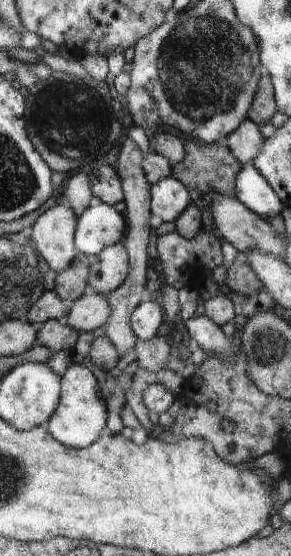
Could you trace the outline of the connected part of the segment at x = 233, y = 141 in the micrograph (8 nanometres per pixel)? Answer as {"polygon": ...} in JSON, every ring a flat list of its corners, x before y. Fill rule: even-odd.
{"polygon":[[250,119,244,120,243,124,226,138,229,150,242,167,253,165,252,162,264,148,264,139,260,134,259,125]]}

